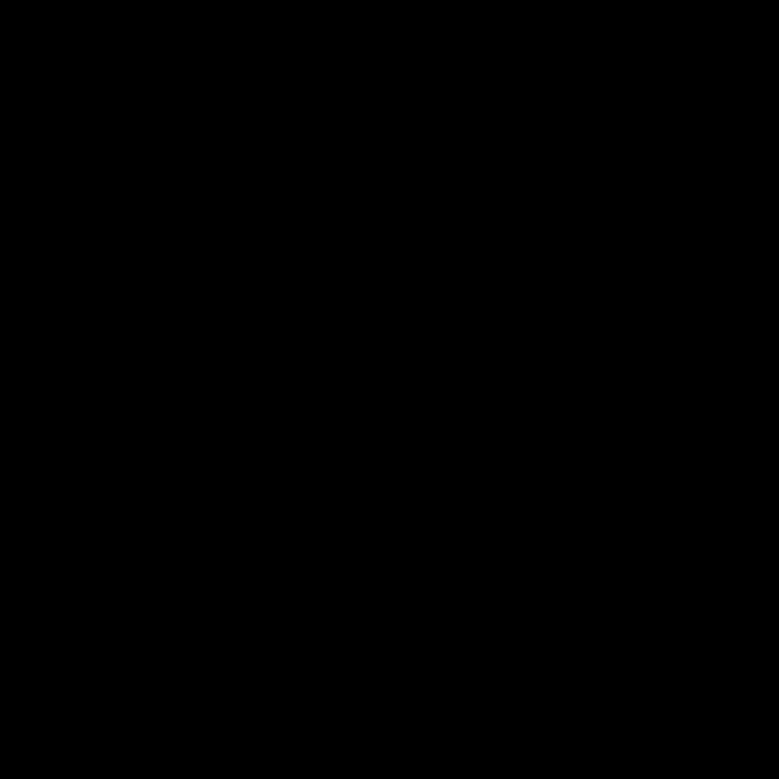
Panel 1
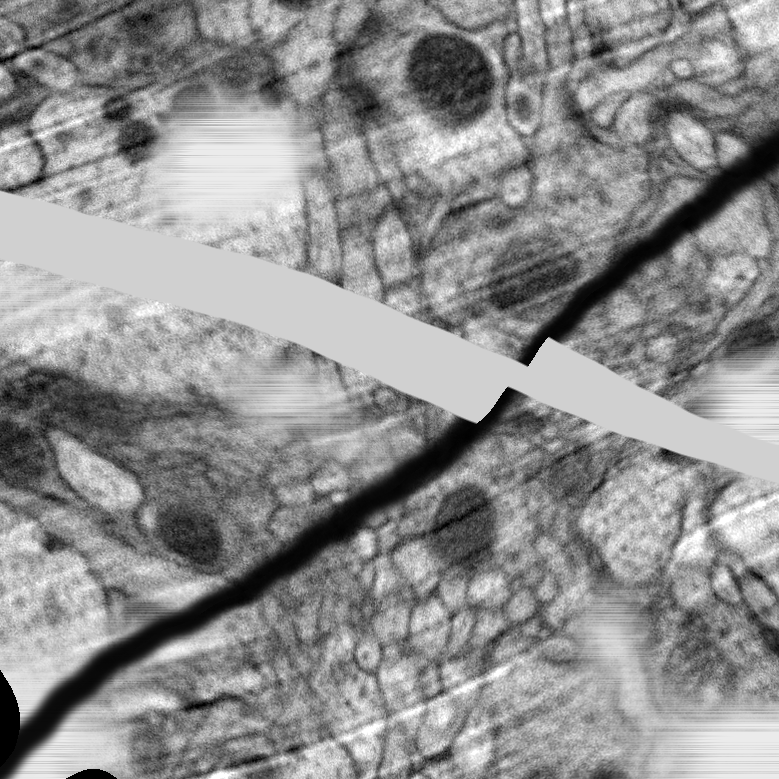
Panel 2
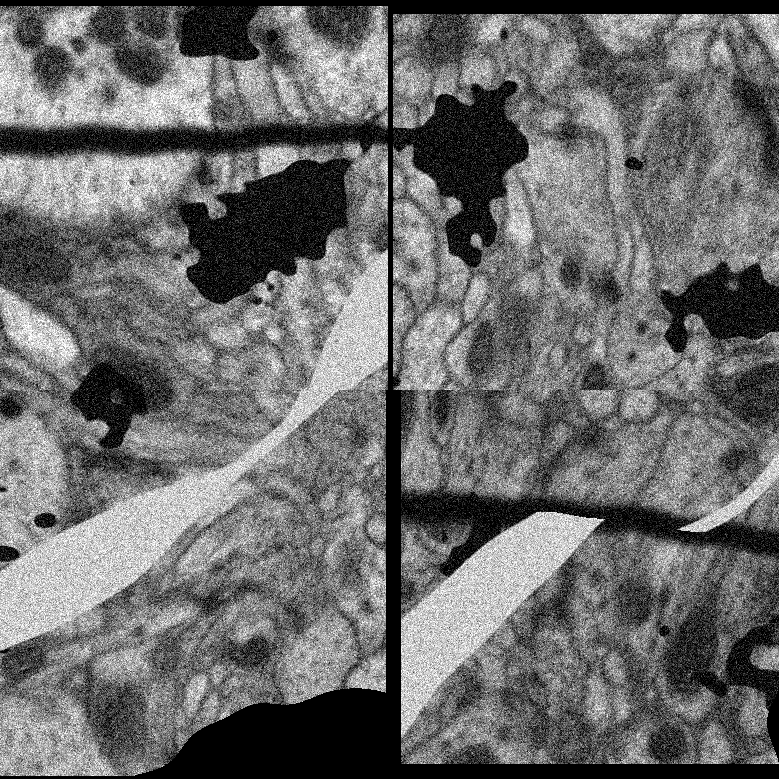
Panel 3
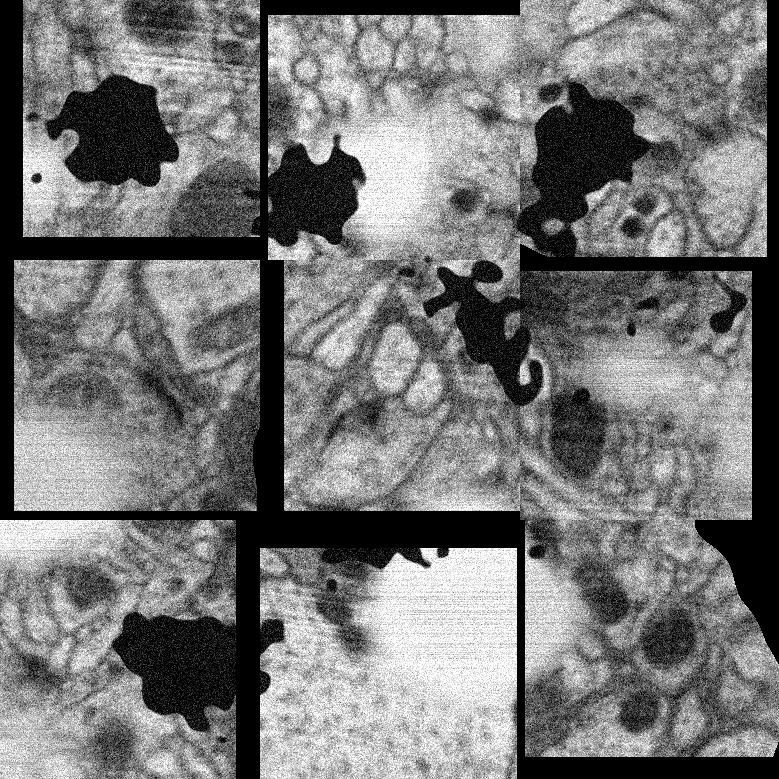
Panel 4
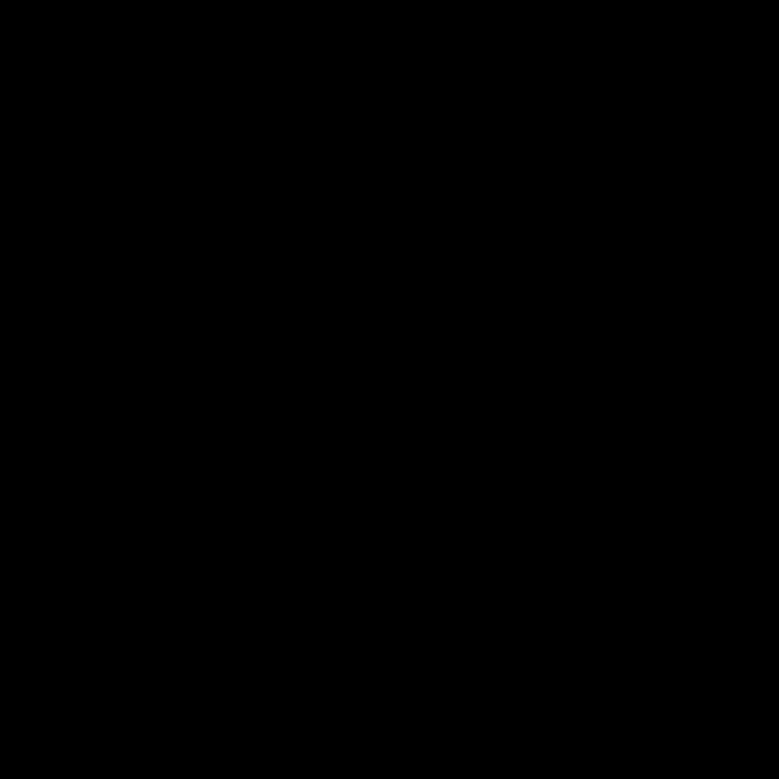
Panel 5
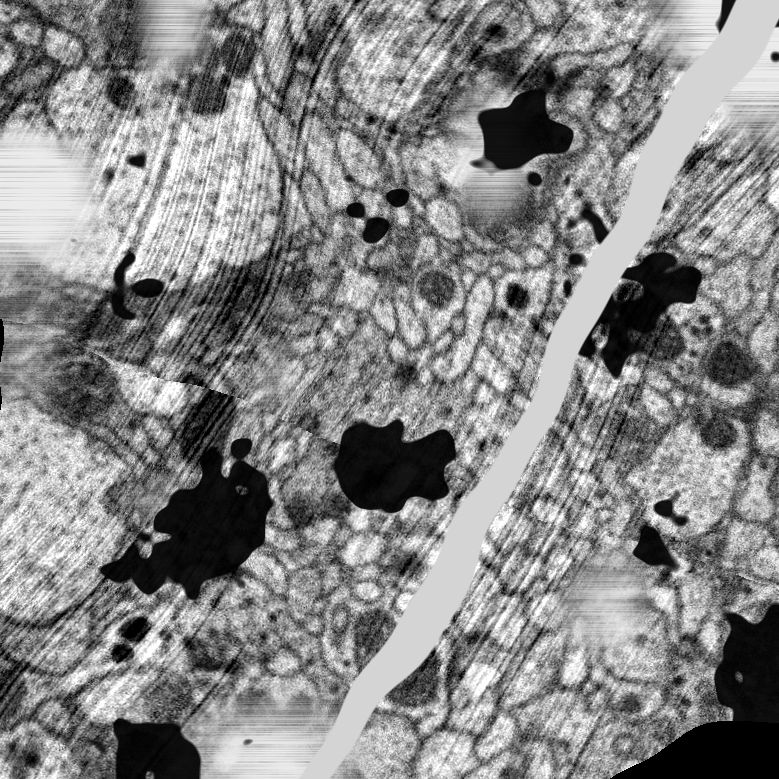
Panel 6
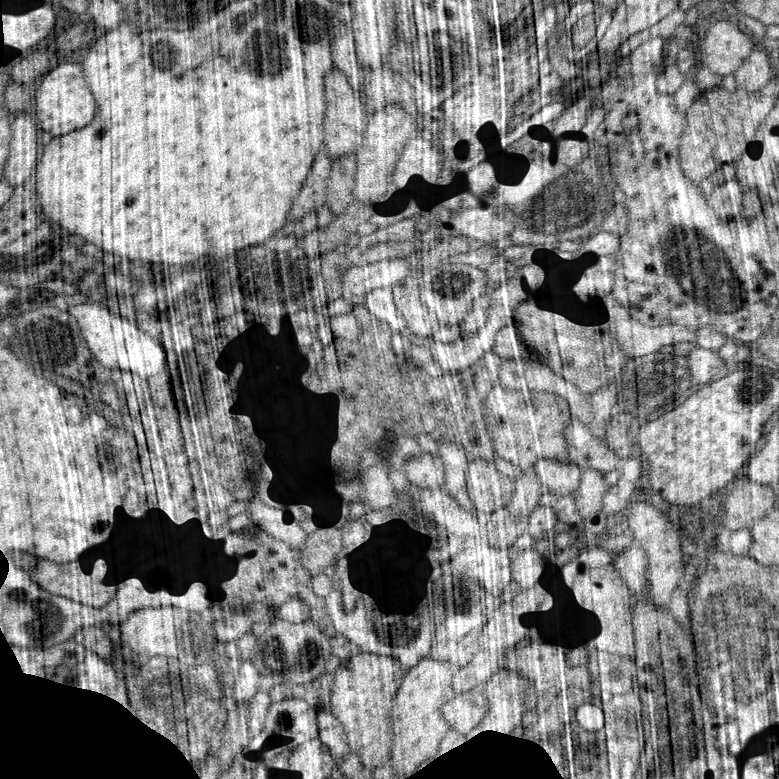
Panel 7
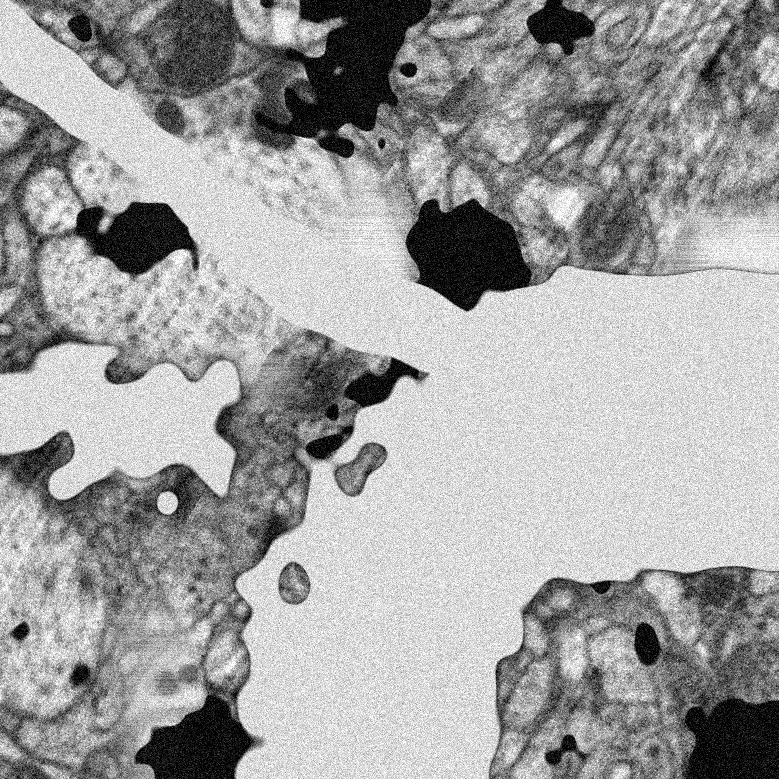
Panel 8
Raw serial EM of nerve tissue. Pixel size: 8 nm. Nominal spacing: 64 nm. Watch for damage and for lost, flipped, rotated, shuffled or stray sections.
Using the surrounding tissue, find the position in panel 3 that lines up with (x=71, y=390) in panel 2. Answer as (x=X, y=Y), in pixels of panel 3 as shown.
(x=13, y=234)

